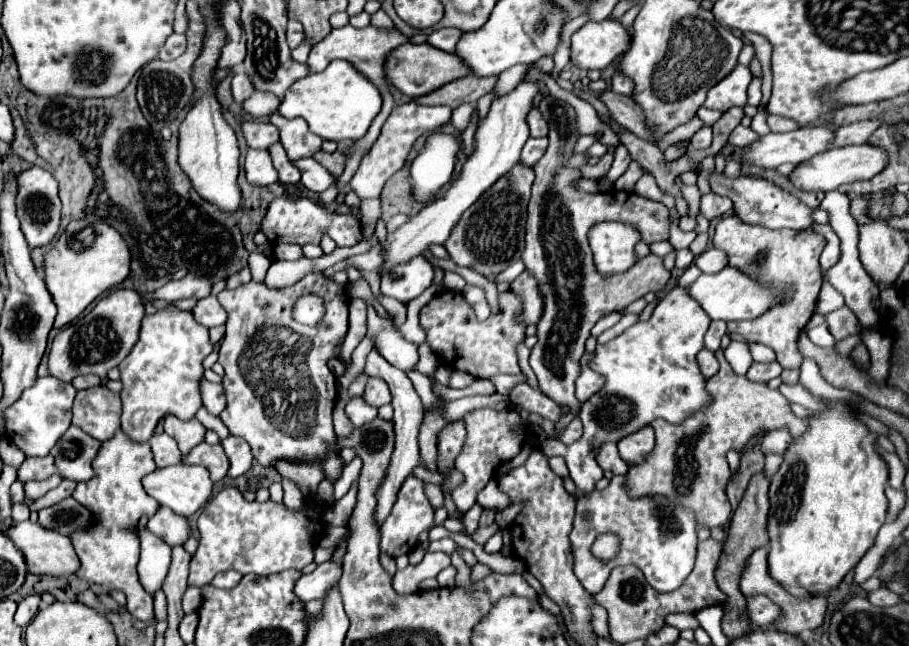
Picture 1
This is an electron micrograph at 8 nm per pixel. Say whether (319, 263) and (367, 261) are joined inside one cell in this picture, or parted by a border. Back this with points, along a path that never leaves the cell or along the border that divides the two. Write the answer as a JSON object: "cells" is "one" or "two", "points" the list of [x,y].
{"cells":"two","points":[[322,271],[334,266],[335,264],[349,257],[367,253],[375,245],[379,244]]}

